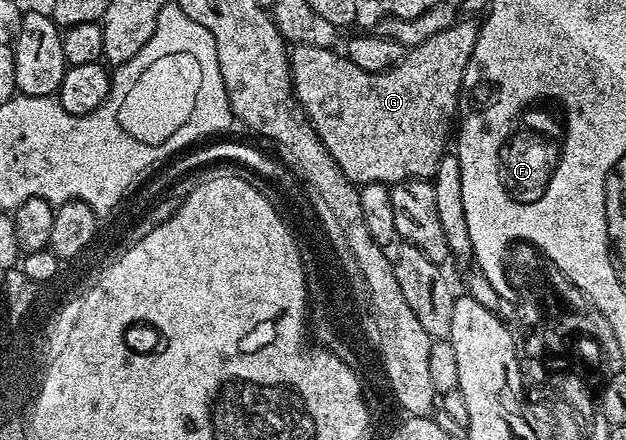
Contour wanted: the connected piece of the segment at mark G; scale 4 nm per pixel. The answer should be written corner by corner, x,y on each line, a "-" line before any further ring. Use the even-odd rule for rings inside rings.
462,19
446,31
438,31
438,35
426,39
426,43
407,50
397,65
381,73
354,67
347,56
340,54
339,57
335,48
297,44
291,50
292,88
296,91
296,100
312,121
334,163
342,167
353,183
357,186
382,183
391,187
398,181
433,177
446,152
444,144
448,141
448,128
451,125
453,128
458,117
466,67
479,34
480,25
475,20

